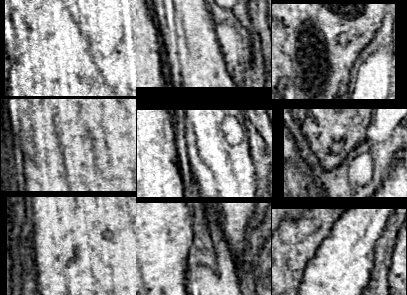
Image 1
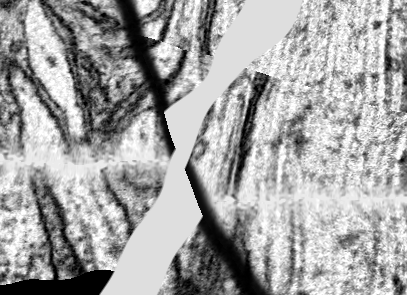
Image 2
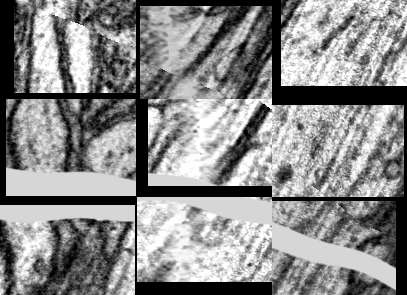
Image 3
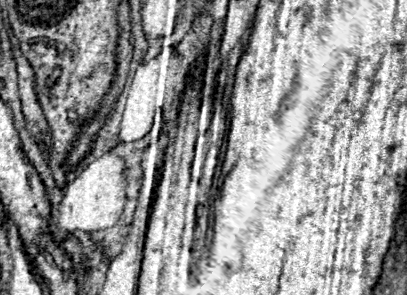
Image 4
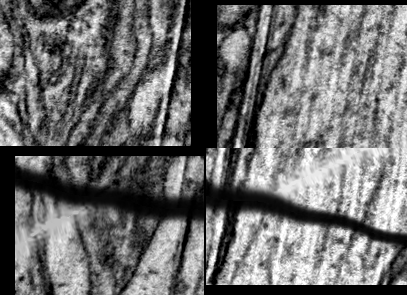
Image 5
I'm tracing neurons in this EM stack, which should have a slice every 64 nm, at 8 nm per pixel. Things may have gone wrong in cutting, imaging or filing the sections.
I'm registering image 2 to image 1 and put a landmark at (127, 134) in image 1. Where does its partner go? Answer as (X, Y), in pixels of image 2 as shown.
(291, 141)

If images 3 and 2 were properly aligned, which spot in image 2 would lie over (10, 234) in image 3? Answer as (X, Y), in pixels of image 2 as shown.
(77, 231)

